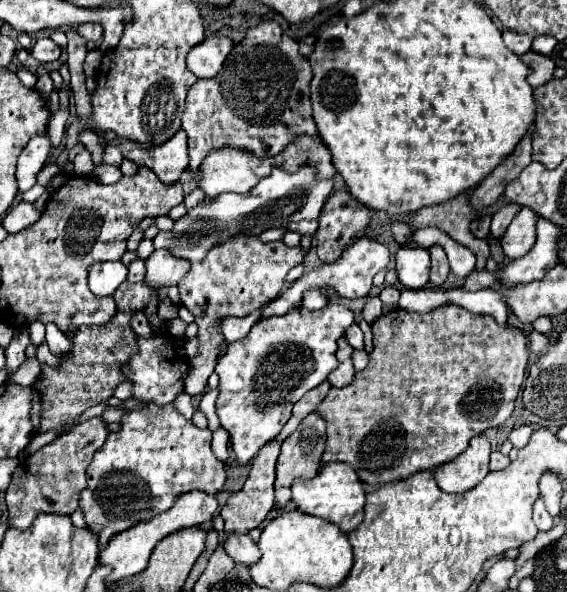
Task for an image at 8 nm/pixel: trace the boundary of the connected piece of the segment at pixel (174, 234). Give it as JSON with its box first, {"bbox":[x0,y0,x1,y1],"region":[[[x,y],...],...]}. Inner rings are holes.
{"bbox":[152,167,334,261],"region":[[[304,167],[296,173],[286,173],[280,169],[274,169],[268,177],[264,177],[250,193],[238,195],[238,193],[224,193],[218,197],[206,197],[196,207],[188,209],[180,219],[174,221],[174,227],[170,231],[160,231],[152,241],[154,249],[168,249],[174,257],[186,259],[186,261],[202,261],[206,257],[208,249],[212,249],[218,243],[224,243],[232,237],[258,237],[262,231],[272,227],[284,227],[292,221],[302,219],[316,219],[322,211],[322,205],[326,197],[332,191],[334,181],[316,181],[312,177],[312,169]],[[162,241],[168,241],[164,247],[160,247]]]}

